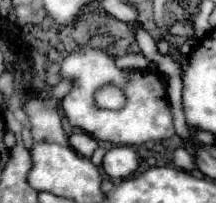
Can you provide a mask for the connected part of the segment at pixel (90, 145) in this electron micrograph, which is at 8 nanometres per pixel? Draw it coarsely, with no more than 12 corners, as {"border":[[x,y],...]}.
{"border":[[85,132],[69,136],[71,146],[90,158],[98,141]]}

